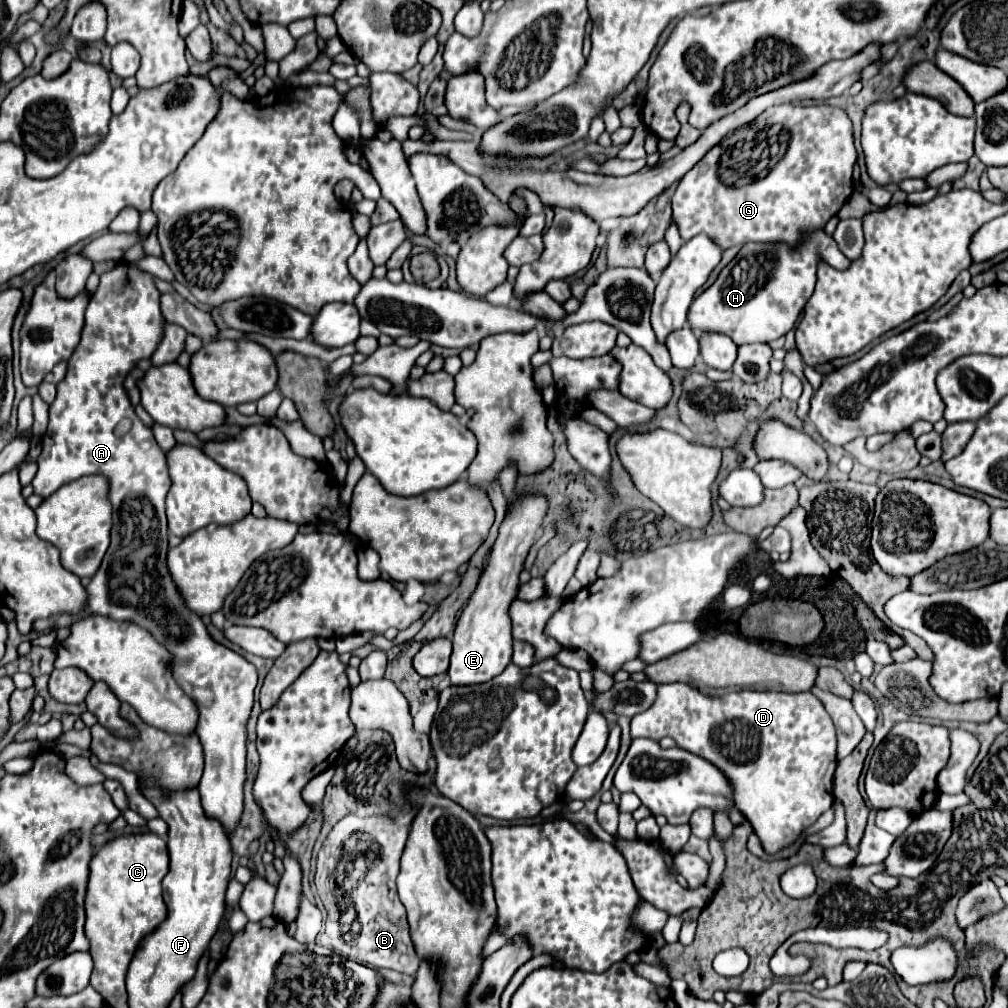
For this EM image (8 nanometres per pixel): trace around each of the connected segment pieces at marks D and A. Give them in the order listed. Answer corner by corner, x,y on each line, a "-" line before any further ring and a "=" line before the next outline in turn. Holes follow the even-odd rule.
667,683
667,685
659,685
655,703
645,713
639,713
631,719
631,737
633,739
647,737
647,739
653,739
653,741
661,741
663,737
673,737
677,747
681,747
685,751
691,751
695,755
701,755
701,757
709,759
711,763
715,763
719,769
723,769
723,773
733,783
735,805
743,811
743,815
751,823
755,835
763,839
763,849
769,855
775,855
775,853
791,847
795,841
799,841
803,831
807,827
811,827
833,805
833,773
835,773
835,767
837,767
835,727
833,727
833,721
831,721
829,713
825,711
821,701
813,693
775,693
775,691
747,691
745,689
745,691
735,691
735,693
727,693
727,695
721,695
721,697
711,697
711,695
703,695
699,689
695,689
687,683
=
117,261
115,267
101,275
99,287
93,293
89,307
85,311
85,327
81,341
67,363
67,373
61,383
57,383
57,395
49,405
49,427
43,435
43,449
37,459
37,475
33,479
33,489
37,495
49,497
61,485
71,483
83,475
105,475
109,481
109,501
113,507
113,529
111,545
107,555
87,585
87,607
95,615
111,617
113,621
131,621
147,629
161,645
171,653
171,667
177,685
193,699
199,709
197,735
205,751
205,773
199,781
199,793
207,817
223,823
227,831
233,831
243,811
243,781
245,781
245,753
247,753
247,721
253,707
253,691
257,685
257,669
243,655
219,645
209,635
203,619
187,609
183,595
175,589
171,573
167,569
169,551
169,529
165,517
165,495
171,487
167,473
165,453
157,445
153,431
135,415
129,395
123,387
125,377
137,367
141,359
149,359
159,339
163,339
163,313
159,305
159,289
155,287
153,275
141,271
135,263
-
123,419
133,419
133,427
127,435
117,437
115,425

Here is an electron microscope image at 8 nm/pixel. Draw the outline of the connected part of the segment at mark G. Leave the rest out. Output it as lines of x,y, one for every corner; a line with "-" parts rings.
779,105
775,123
781,123
783,129
791,133
791,141
787,153
783,155
783,161
779,161
775,169
767,173
767,177
755,181
755,185
745,185
739,189
723,185
719,177
719,157
723,155
723,145
715,145
703,157
703,161
699,161
679,181
671,205
673,205
673,221
683,241
689,241
699,233
707,233
721,249
745,243
785,243
793,249
805,243
805,239
809,237
805,233
823,229
825,223
839,213
843,203
855,191
853,167
857,163
857,153
853,145
853,131
849,117
839,107
829,107
829,105
809,105
809,107

